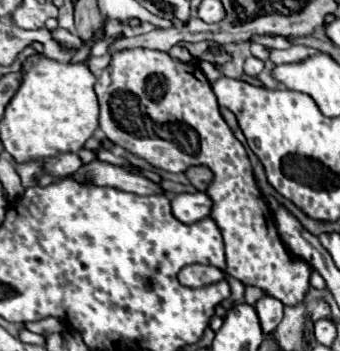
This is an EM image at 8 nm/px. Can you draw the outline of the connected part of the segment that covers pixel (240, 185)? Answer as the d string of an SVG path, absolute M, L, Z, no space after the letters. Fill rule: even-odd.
M143 47L125 49L123 53L115 53L109 67L103 69L101 77L95 83L95 93L101 109L99 127L113 145L127 149L129 153L145 159L153 167L159 167L169 173L185 173L193 165L205 165L215 173L207 195L213 199L211 217L215 217L215 223L219 225L225 241L227 273L239 279L243 285L259 287L265 295L281 301L283 305L299 305L311 289L309 279L315 267L309 261L291 255L287 245L281 241L273 213L261 197L261 191L253 179L249 157L243 145L231 133L225 119L221 117L217 97L199 65L177 61L163 51Z

